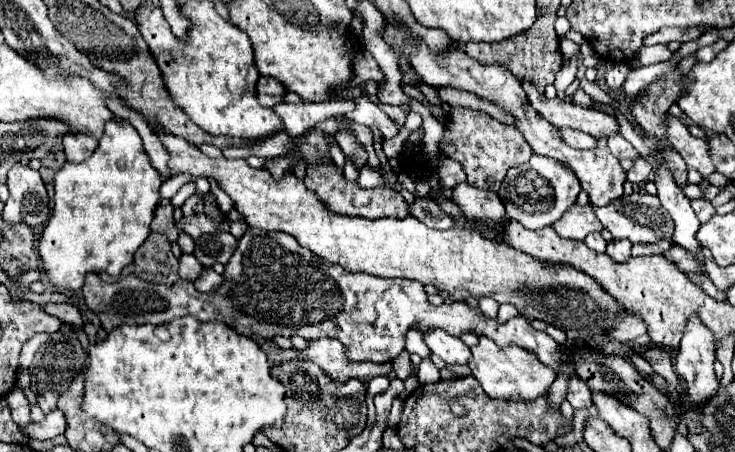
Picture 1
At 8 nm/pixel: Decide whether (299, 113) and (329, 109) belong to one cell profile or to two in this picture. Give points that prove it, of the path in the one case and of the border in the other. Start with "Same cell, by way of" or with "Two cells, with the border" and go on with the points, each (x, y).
Same cell, by way of (313, 110)

